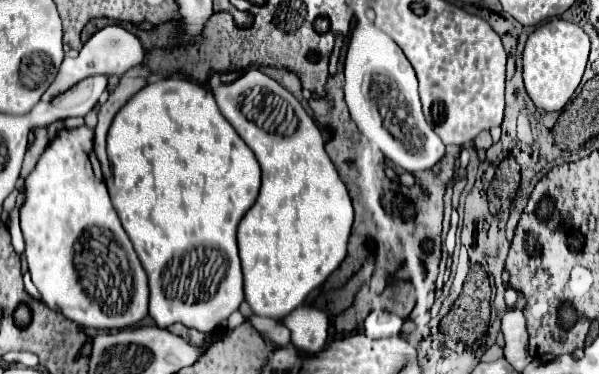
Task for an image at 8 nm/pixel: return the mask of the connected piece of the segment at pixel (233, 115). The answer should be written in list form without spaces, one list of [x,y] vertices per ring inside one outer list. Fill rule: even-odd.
[[[250,69],[246,75],[226,85],[220,83],[218,73],[212,77],[212,91],[220,113],[254,151],[262,167],[260,195],[238,225],[246,303],[256,315],[282,319],[340,267],[346,257],[354,211],[348,189],[324,151],[324,139],[318,125],[304,107],[296,103],[294,95],[292,105],[300,117],[300,129],[296,129],[292,137],[264,133],[264,129],[252,125],[252,121],[240,113],[240,95],[254,85],[262,85],[262,73],[258,69]]]

